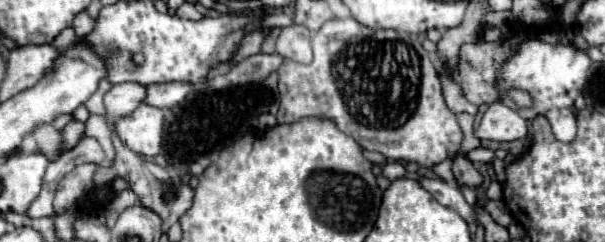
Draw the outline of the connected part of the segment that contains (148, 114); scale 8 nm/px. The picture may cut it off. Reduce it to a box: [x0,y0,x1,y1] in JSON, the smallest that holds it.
[115,104,163,156]

